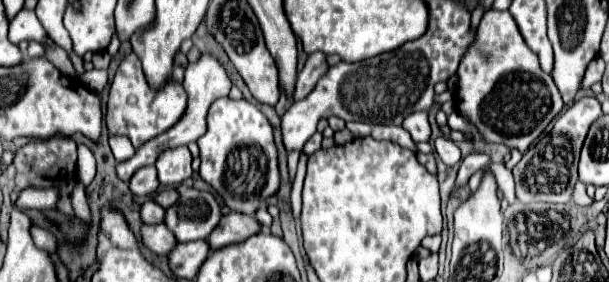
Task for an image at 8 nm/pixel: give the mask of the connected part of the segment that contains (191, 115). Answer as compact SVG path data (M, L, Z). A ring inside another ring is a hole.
M202 55L198 63L190 63L190 65L186 67L186 75L184 75L184 83L182 83L182 85L184 85L184 89L186 89L186 93L188 93L188 107L186 107L184 115L180 117L180 121L178 121L174 127L170 127L168 131L164 131L160 137L146 141L146 143L136 151L136 155L134 155L132 159L128 159L128 161L116 165L116 173L118 173L118 177L120 177L122 181L128 183L128 179L132 179L132 175L134 175L140 167L154 165L162 149L180 147L180 145L188 145L188 143L192 143L192 141L198 141L198 139L204 135L204 131L206 131L206 115L208 115L210 105L212 105L218 97L226 97L228 91L230 91L230 87L232 87L230 79L228 79L228 75L226 75L226 71L224 71L224 67L222 67L212 55Z

